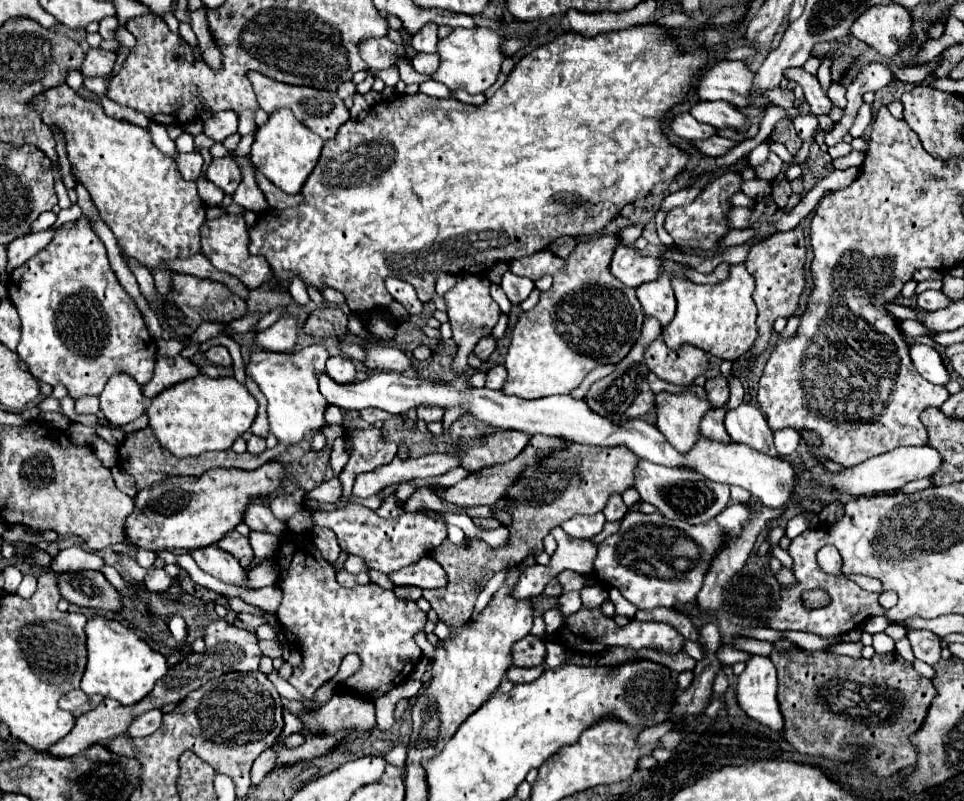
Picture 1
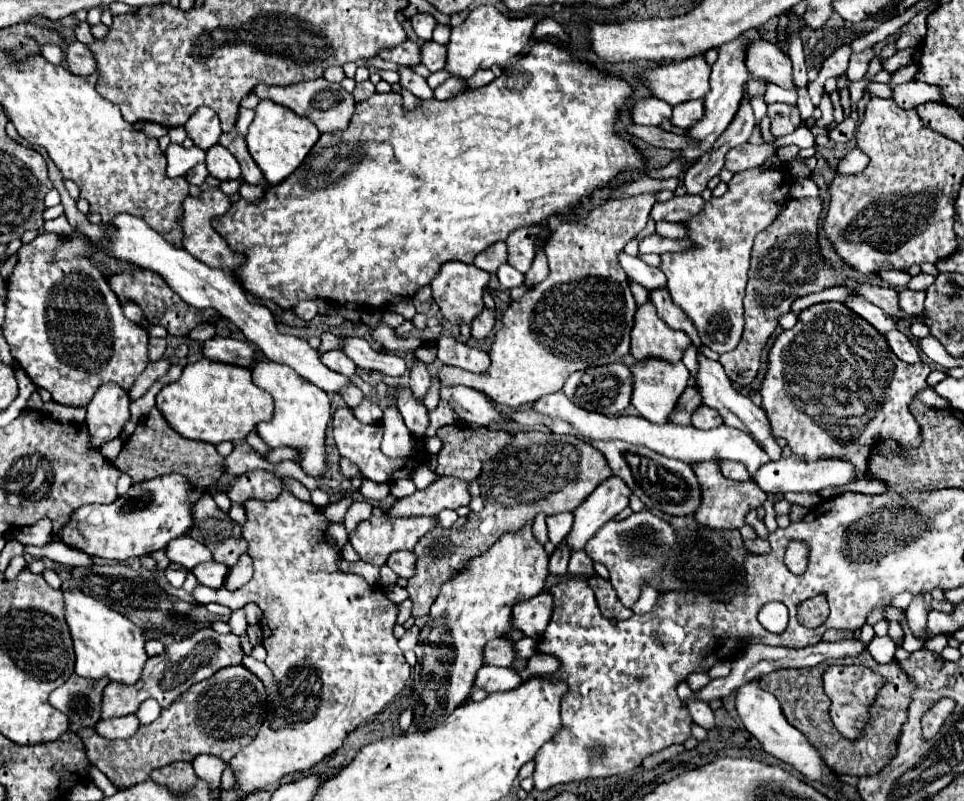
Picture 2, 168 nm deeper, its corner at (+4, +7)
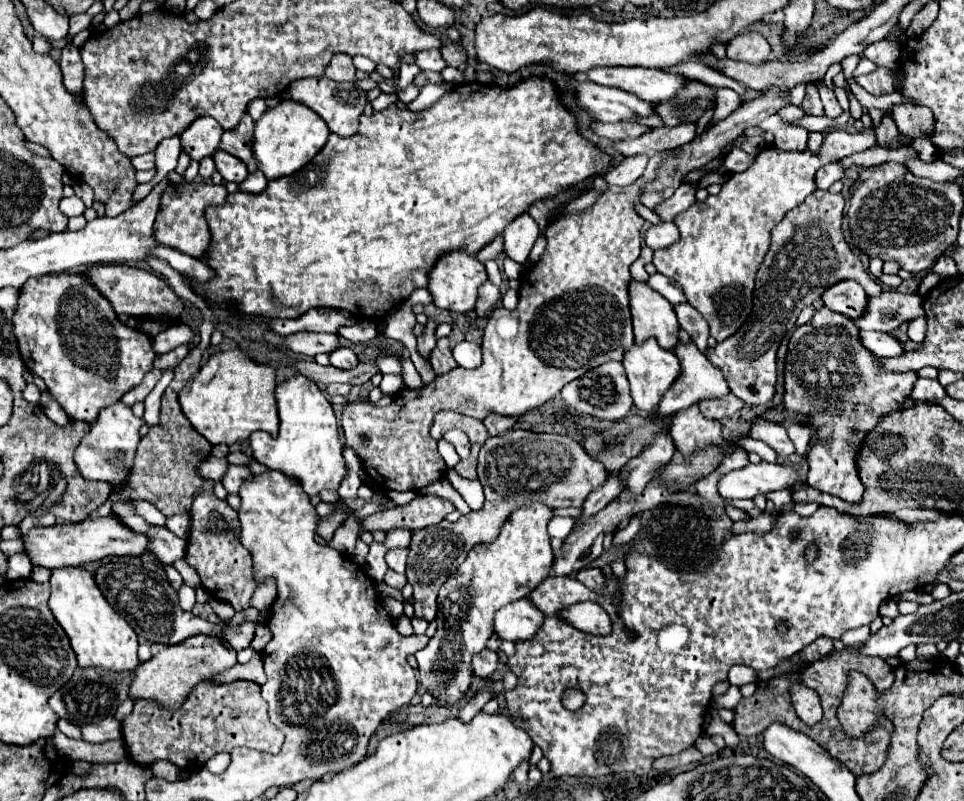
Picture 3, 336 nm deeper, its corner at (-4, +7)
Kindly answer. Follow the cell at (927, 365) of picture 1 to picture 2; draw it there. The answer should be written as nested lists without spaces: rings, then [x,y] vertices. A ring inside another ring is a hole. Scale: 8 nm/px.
[[[893,329],[885,333],[885,341],[889,345],[889,349],[905,363],[919,363],[919,349],[915,343],[911,343],[909,337],[905,337],[901,331]]]

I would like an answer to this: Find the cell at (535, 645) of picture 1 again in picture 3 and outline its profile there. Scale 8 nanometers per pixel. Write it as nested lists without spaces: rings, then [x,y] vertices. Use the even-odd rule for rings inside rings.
[[[483,649],[481,653],[477,653],[471,661],[471,669],[475,675],[479,677],[489,677],[497,667],[499,667],[499,653],[497,651],[491,651],[491,649]]]

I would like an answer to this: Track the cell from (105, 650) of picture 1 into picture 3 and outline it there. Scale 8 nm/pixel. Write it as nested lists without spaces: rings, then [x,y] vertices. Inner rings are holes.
[[[81,567],[53,569],[51,575],[51,597],[49,607],[65,629],[71,647],[77,655],[79,667],[101,667],[111,671],[133,671],[139,665],[137,657],[137,633],[131,625],[107,603],[101,591],[95,585],[93,573]]]

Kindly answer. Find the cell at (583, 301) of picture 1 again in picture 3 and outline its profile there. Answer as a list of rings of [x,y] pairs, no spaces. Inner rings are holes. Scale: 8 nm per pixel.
[[[665,149],[665,153],[655,153],[645,173],[627,187],[609,185],[607,193],[587,211],[571,217],[555,219],[547,225],[547,249],[539,263],[523,273],[519,289],[519,305],[515,311],[497,307],[485,325],[483,335],[483,365],[477,369],[455,367],[445,375],[439,375],[431,387],[421,389],[401,389],[387,407],[375,407],[367,401],[347,403],[343,409],[341,425],[345,433],[345,443],[355,449],[361,459],[365,473],[395,491],[419,491],[427,483],[445,477],[447,465],[437,451],[437,441],[431,437],[431,421],[443,411],[459,411],[469,417],[481,419],[487,413],[497,415],[525,415],[527,411],[553,399],[563,385],[585,375],[589,369],[603,365],[607,361],[621,361],[625,349],[633,347],[633,325],[629,309],[629,265],[641,253],[641,229],[645,219],[635,211],[635,203],[641,203],[641,193],[649,183],[657,179],[657,169],[673,159],[677,149]]]

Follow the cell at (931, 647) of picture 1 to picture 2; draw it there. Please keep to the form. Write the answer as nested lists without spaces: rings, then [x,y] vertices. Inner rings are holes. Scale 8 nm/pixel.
[[[913,595],[913,601],[909,603],[909,607],[905,609],[909,627],[913,633],[923,633],[925,631],[925,621],[927,621],[927,613],[929,607],[923,601],[923,595]]]

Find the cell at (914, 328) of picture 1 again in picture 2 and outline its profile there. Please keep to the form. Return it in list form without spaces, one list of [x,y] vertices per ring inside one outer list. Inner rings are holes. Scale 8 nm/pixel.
[[[853,295],[853,297],[845,299],[843,305],[847,305],[849,309],[853,309],[853,313],[857,313],[859,317],[863,317],[863,319],[865,319],[869,325],[873,325],[879,333],[887,333],[889,329],[895,329],[895,327],[897,327],[895,321],[893,321],[893,317],[885,315],[881,309],[877,309],[873,303],[865,301],[865,299],[859,297],[859,295]]]

